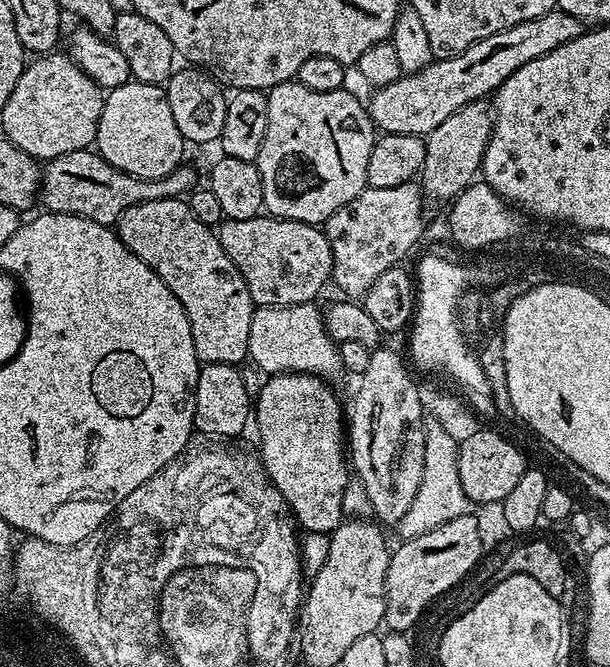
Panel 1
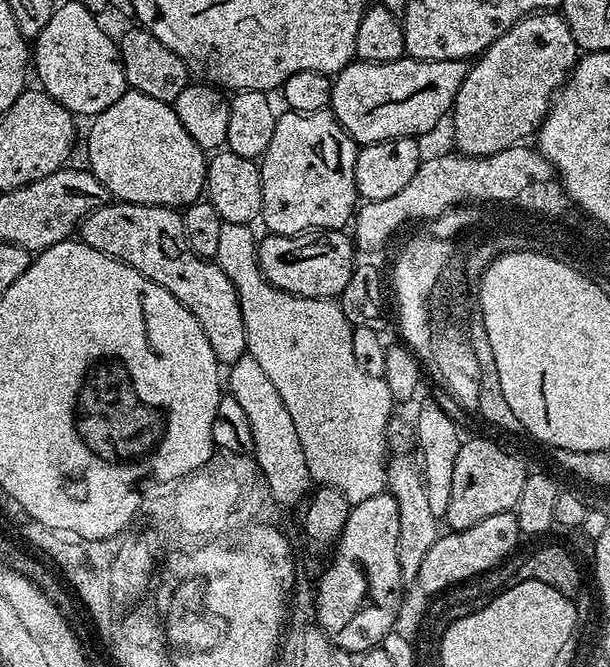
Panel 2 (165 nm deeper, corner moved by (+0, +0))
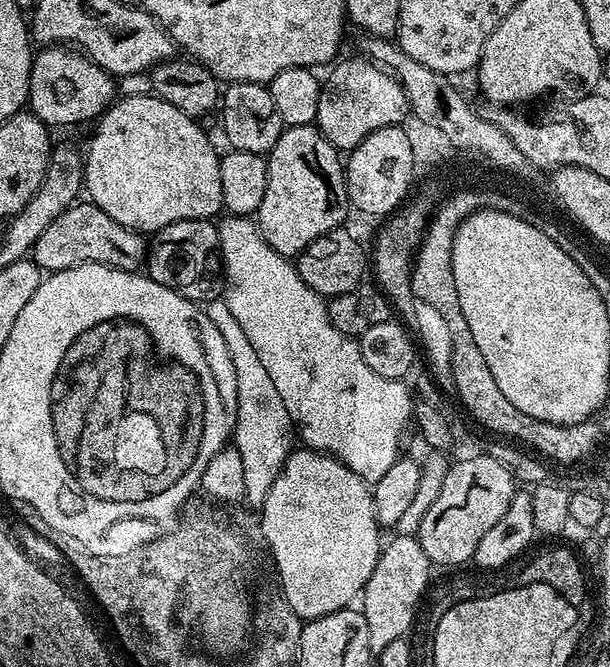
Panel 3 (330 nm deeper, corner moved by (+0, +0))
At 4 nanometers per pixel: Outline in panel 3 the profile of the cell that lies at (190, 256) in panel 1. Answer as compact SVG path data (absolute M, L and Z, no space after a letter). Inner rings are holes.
M77 202L67 208L58 218L42 230L30 253L31 259L45 273L61 272L79 264L105 264L111 268L120 268L124 272L136 272L146 260L146 240L141 233L132 228L114 222L96 204Z

